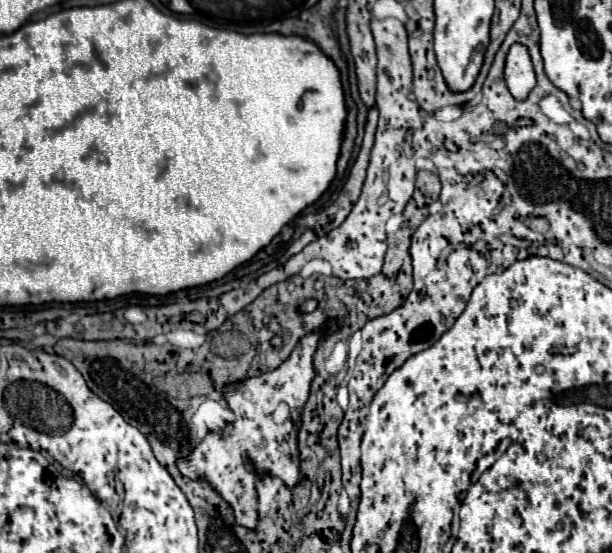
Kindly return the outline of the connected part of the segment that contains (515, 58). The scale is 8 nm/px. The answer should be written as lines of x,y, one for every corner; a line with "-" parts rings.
514,43
506,55
504,67
506,85
516,99
526,99
532,87
536,85
536,73
528,49
522,43

